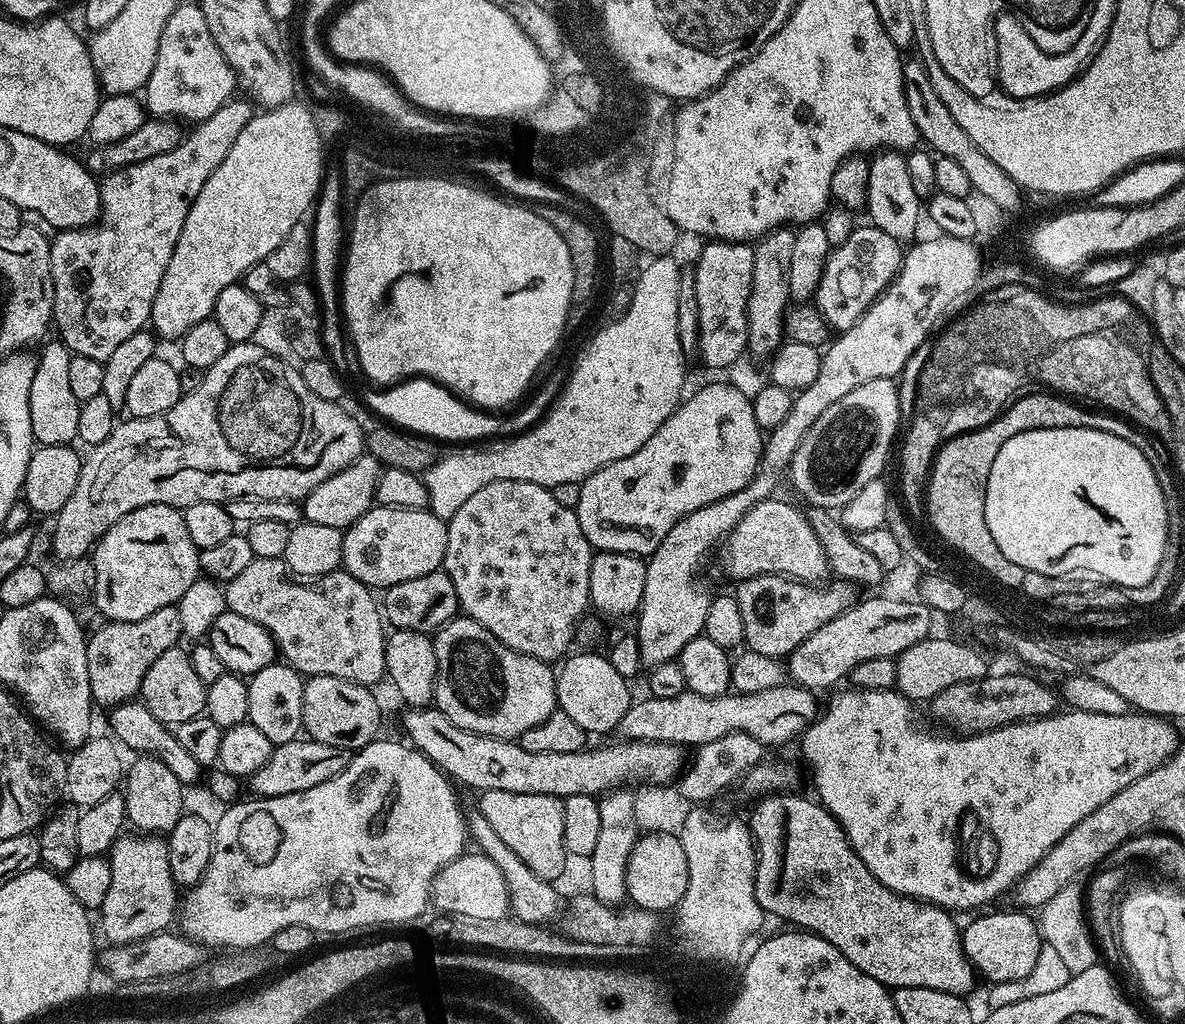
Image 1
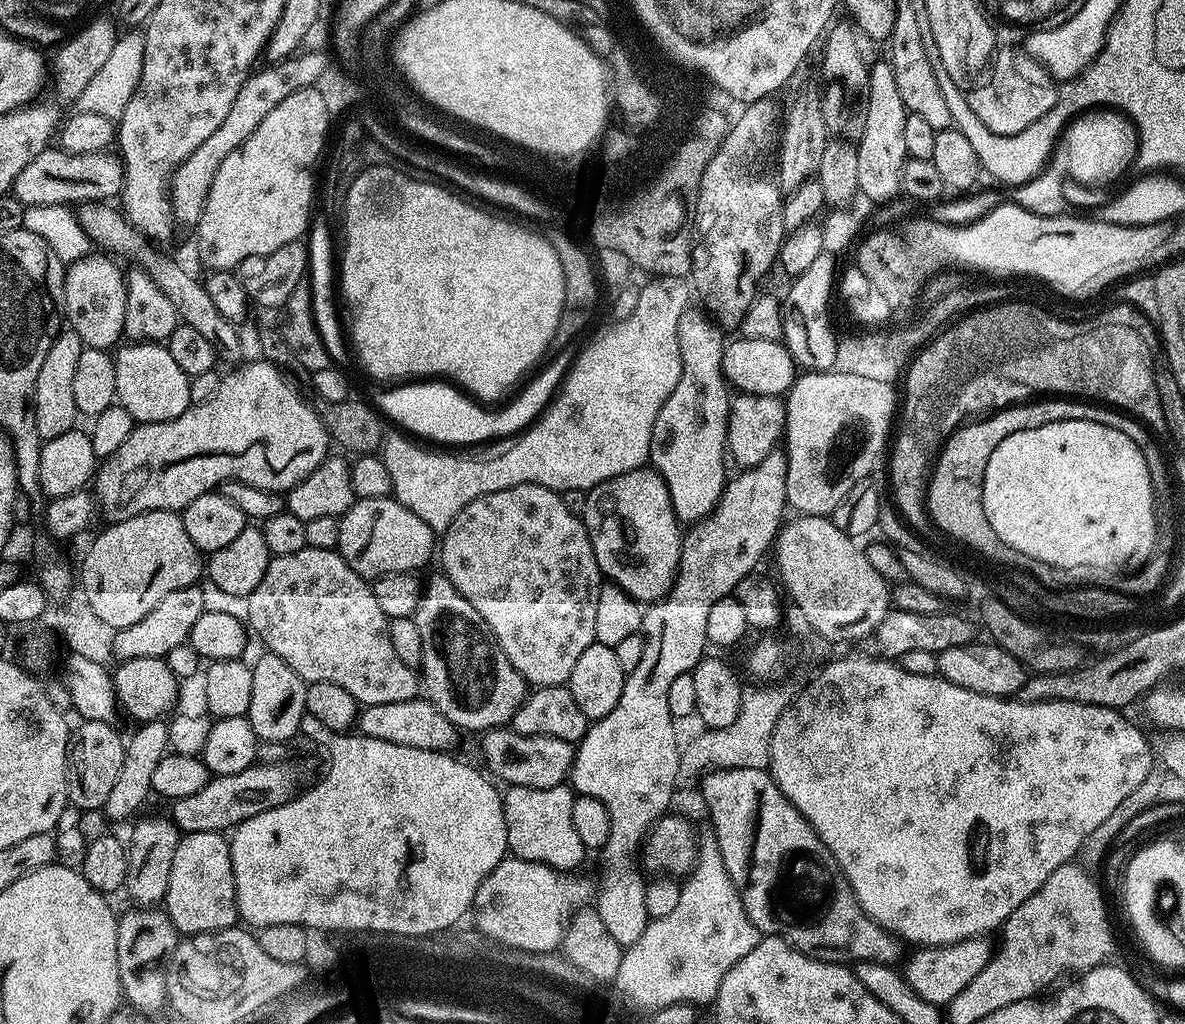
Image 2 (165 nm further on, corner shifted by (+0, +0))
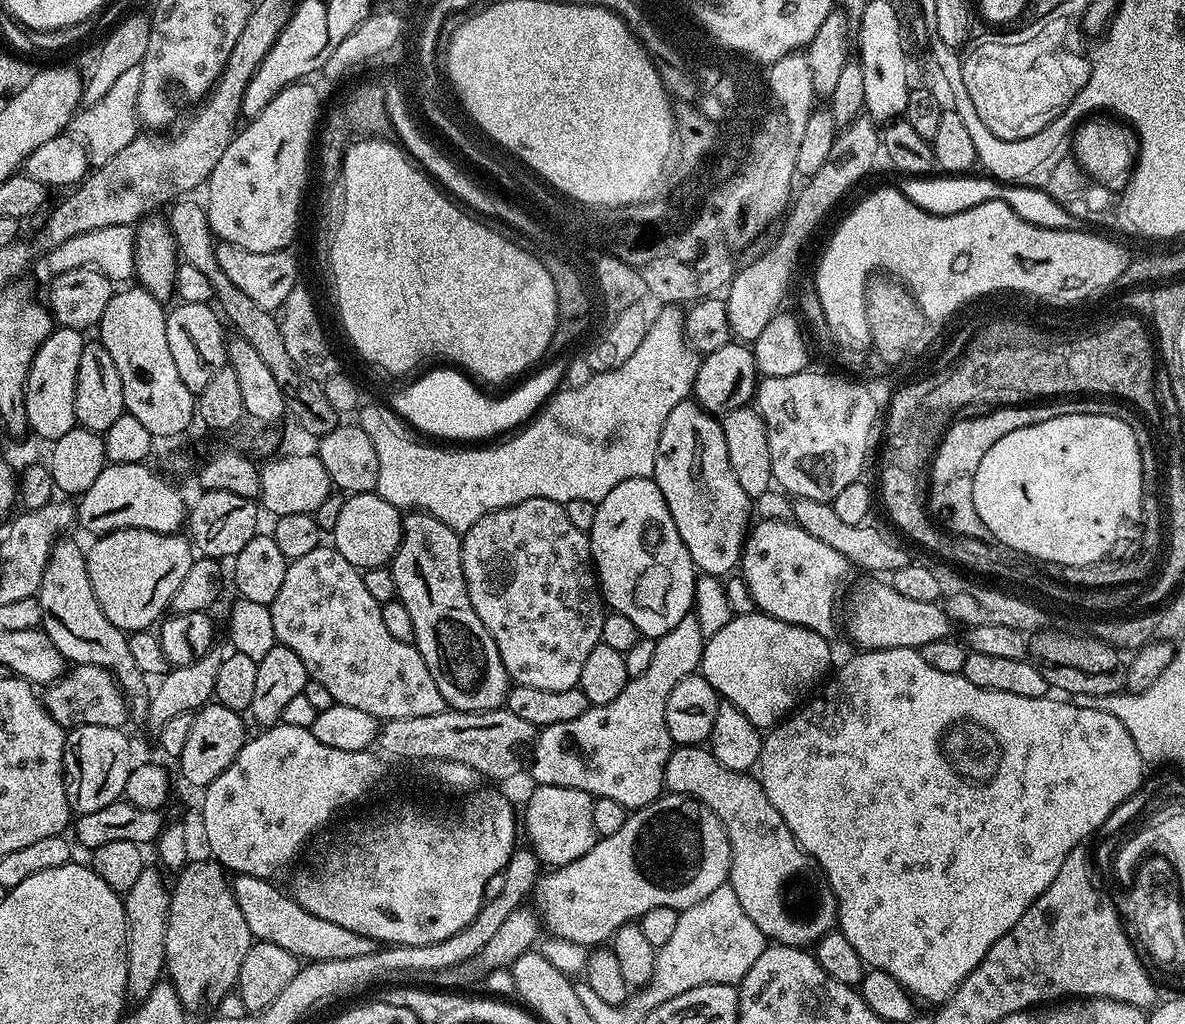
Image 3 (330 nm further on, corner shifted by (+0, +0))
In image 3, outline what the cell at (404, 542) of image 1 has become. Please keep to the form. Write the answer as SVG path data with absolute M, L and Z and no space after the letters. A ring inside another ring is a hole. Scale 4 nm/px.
M358 492L349 495L342 506L342 514L338 514L338 522L332 527L330 533L331 543L350 562L358 569L382 568L392 563L392 555L398 550L400 545L400 535L404 532L404 522L401 509L395 508L390 502L386 502L375 492Z

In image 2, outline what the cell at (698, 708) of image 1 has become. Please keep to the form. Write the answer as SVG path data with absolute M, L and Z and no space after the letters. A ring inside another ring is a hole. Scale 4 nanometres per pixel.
M501 726L487 729L479 737L479 740L480 756L484 759L485 764L483 767L497 781L505 780L505 785L530 786L534 790L550 790L550 786L563 784L572 775L576 745L562 742L562 738L518 734L513 732L511 727Z

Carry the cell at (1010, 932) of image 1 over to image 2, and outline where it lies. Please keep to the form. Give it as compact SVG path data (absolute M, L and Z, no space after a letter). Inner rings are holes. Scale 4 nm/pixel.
M975 936L962 942L954 942L937 948L917 947L916 952L908 961L902 964L906 982L910 982L910 990L918 994L918 998L926 998L926 1002L946 1006L967 986L974 982L977 974L982 974L986 962L990 962L994 951L991 939ZM905 963L905 964L904 964Z

